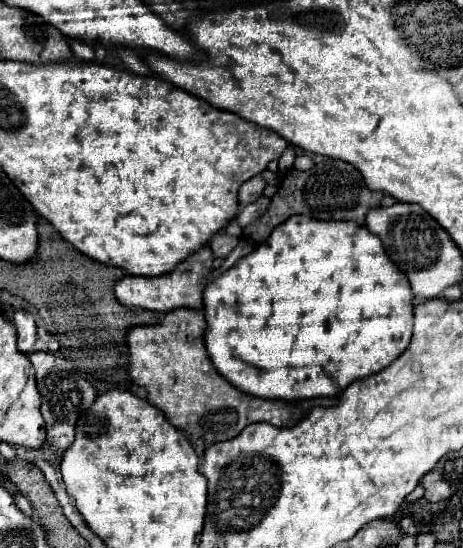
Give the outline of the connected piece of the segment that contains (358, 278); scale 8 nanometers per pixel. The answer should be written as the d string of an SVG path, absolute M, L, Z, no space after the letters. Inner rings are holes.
M291 215L285 223L277 225L265 243L261 243L257 249L253 249L249 255L241 257L231 269L227 269L221 277L207 283L203 291L203 311L205 311L205 323L207 329L203 333L203 343L209 353L211 363L215 369L239 391L247 395L255 395L261 399L311 399L311 397L331 397L339 395L347 385L351 385L357 379L369 377L379 373L381 369L389 367L409 345L411 339L411 287L407 285L407 279L399 269L395 269L393 261L387 257L381 241L369 233L365 225L353 223L353 221L341 221L341 223L329 223L311 219L307 215Z

